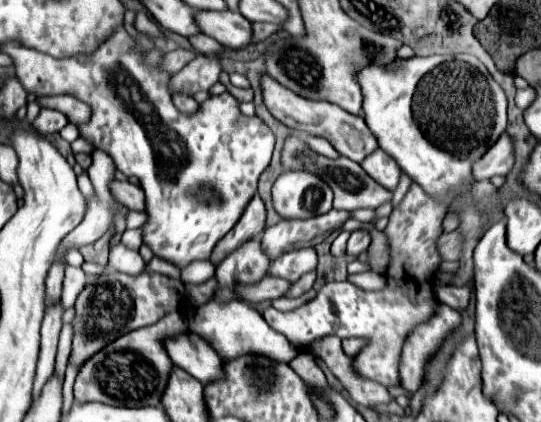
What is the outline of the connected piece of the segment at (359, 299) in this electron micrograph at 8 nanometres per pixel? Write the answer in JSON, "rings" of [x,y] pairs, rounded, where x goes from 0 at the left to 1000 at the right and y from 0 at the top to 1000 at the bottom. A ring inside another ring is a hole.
{"rings":[[[762,434],[743,481],[721,505],[721,524],[710,543],[721,585],[721,623],[710,642],[710,685],[688,692],[647,671],[603,671],[588,690],[584,709],[543,737],[521,742],[506,727],[495,727],[488,737],[492,765],[506,784],[529,794],[551,827],[558,827],[558,808],[566,799],[625,794],[677,803],[677,818],[651,846],[651,879],[710,917],[739,912],[736,865],[747,803],[754,803],[765,775],[787,765],[810,727],[799,656],[817,623],[806,571],[817,557],[817,524],[824,500],[828,491],[821,491],[821,481],[806,481],[806,472],[799,472],[773,434]]]}

